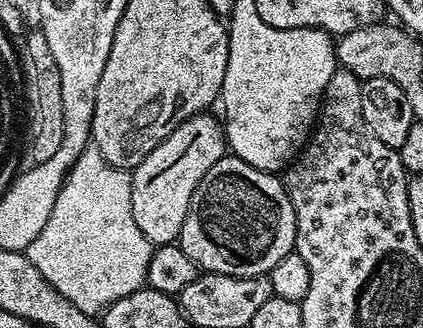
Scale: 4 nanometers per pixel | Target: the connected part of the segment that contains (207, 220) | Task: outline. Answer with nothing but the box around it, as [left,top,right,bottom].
[179,155,297,277]

